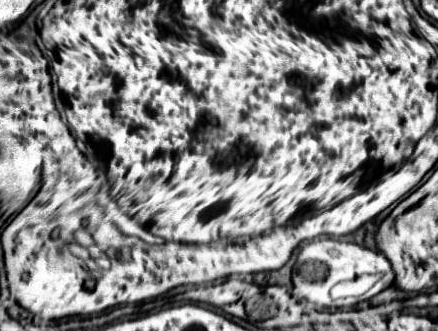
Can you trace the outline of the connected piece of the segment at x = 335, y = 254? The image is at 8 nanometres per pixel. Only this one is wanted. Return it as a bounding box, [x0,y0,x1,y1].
[293,237,395,307]

